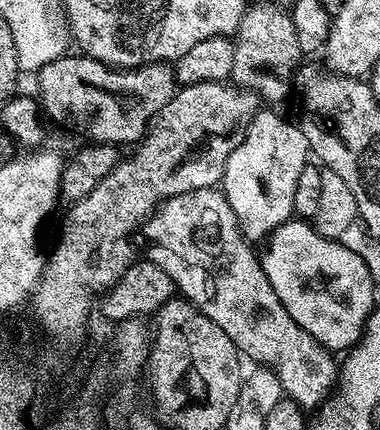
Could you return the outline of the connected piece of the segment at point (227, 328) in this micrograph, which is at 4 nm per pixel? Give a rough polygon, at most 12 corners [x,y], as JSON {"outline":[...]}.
{"outline":[[219,187],[163,201],[147,259],[305,410],[338,360],[282,306]]}

